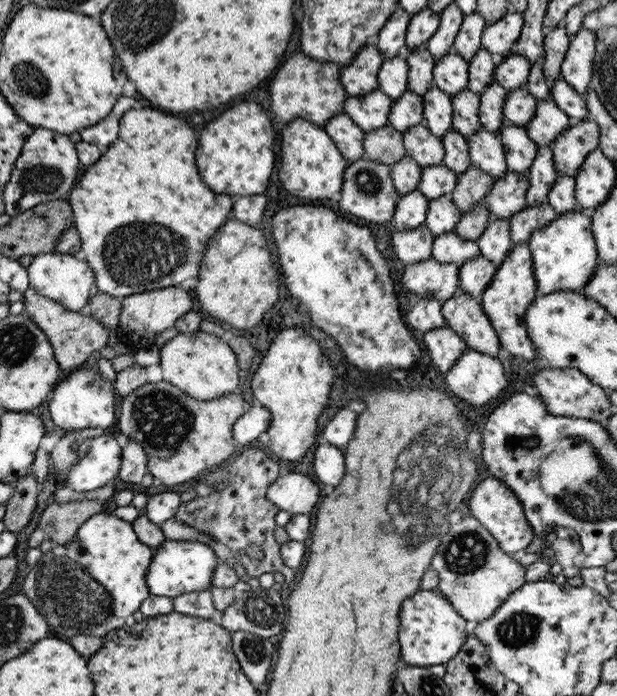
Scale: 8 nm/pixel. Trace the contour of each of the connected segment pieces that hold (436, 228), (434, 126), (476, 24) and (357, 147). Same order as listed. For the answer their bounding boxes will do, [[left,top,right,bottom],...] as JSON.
[[425,194,462,237],[421,86,452,140],[452,12,486,62],[322,113,365,164]]

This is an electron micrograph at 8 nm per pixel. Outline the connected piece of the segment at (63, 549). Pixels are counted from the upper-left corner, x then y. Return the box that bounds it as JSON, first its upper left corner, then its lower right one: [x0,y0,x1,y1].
[21,512,153,638]

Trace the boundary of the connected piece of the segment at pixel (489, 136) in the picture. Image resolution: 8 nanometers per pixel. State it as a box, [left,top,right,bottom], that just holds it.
[466,129,507,180]

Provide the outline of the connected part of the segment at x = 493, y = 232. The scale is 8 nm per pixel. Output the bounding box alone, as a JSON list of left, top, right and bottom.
[476,217,513,266]

